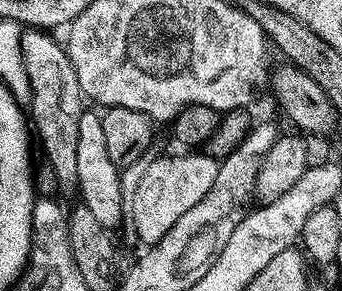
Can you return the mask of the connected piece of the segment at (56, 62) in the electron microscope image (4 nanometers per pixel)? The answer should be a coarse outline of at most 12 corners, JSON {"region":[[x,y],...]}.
{"region":[[19,36],[29,119],[61,188],[77,187],[85,96],[67,48]]}

